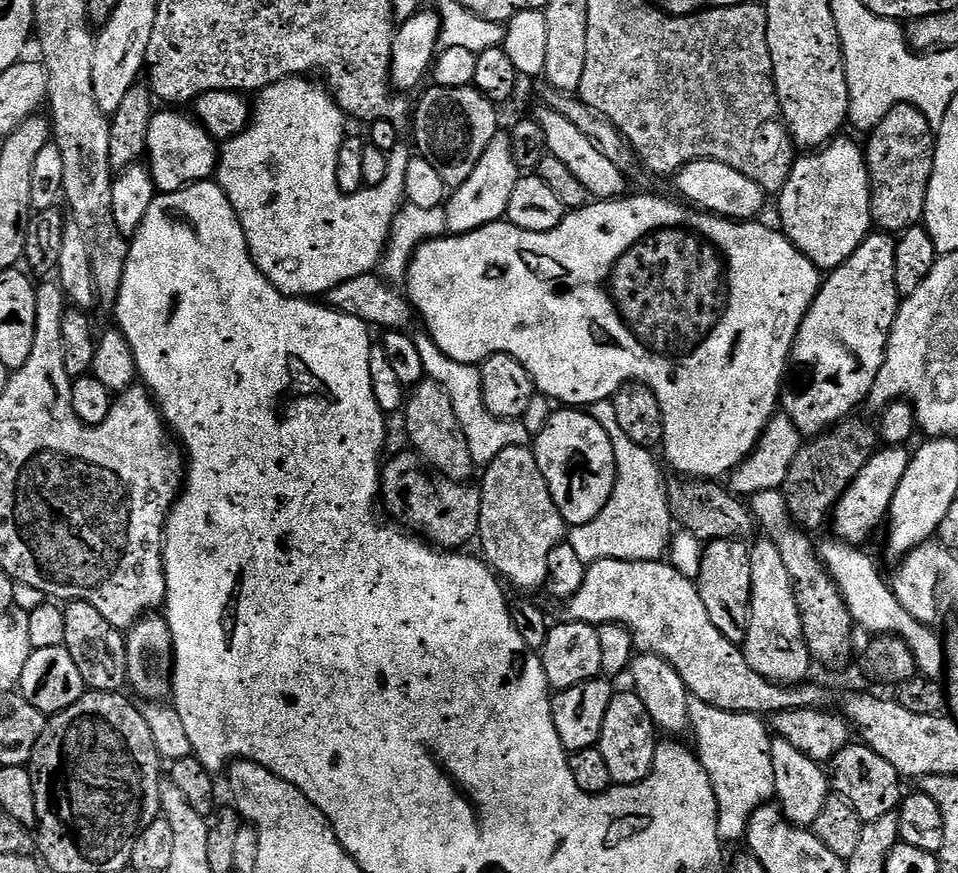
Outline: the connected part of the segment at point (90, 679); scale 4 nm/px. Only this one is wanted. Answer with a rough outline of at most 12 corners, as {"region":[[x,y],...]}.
{"region":[[65,603],[63,647],[94,692],[128,683],[125,633]]}

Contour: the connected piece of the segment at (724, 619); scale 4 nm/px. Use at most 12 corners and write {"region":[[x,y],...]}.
{"region":[[704,545],[696,589],[710,622],[743,645],[750,622],[750,548]]}

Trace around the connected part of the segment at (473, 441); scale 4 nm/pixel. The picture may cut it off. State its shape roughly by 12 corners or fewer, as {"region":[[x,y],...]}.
{"region":[[426,330],[411,333],[425,377],[454,406],[477,466],[534,436],[494,418],[475,364],[442,354]]}

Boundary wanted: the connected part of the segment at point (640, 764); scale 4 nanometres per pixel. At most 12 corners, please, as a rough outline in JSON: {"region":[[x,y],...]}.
{"region":[[617,691],[598,745],[613,785],[652,773],[658,727]]}

